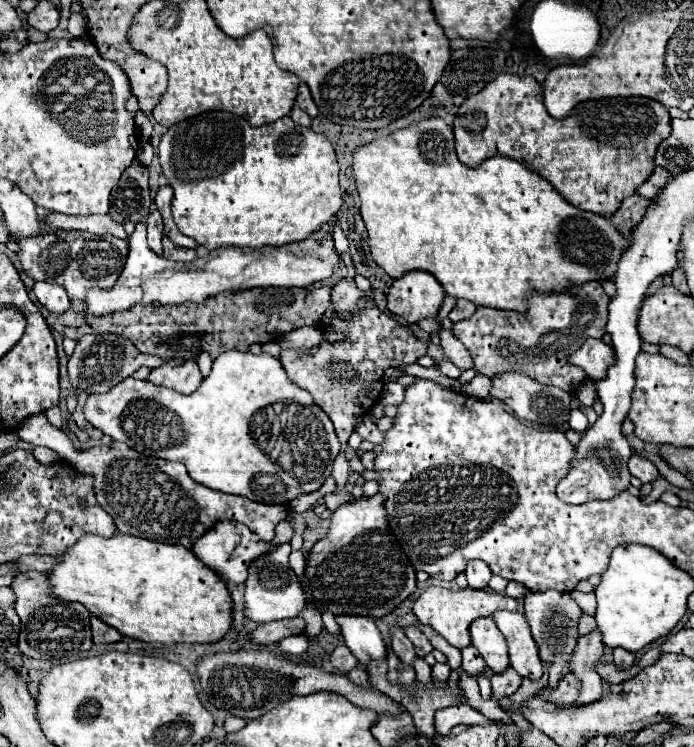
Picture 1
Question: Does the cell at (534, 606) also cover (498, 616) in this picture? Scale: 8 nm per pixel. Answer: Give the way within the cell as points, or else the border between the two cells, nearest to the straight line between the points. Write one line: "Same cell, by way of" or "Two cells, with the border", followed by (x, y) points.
Two cells, with the border (524, 614), (531, 626), (531, 633), (537, 644), (542, 662)

